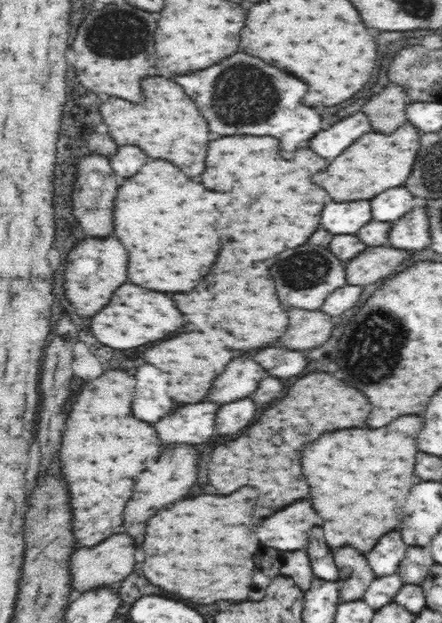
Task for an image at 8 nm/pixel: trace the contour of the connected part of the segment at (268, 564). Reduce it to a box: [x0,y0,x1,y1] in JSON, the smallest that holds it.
[249,547,315,601]

